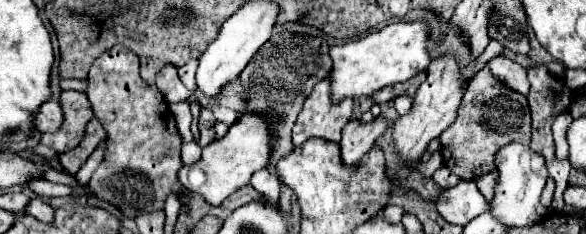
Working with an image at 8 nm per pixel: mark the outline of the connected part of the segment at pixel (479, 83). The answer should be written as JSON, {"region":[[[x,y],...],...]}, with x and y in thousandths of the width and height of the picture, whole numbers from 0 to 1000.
{"region":[[[833,278],[816,303],[799,363],[802,372],[788,423],[788,474],[782,483],[778,526],[751,577],[751,645],[758,705],[768,714],[768,731],[775,731],[785,765],[816,765],[846,722],[843,662],[850,628],[877,603],[904,620],[908,500],[898,415],[884,389],[870,389],[870,372],[863,372],[846,321],[836,321]]]}

